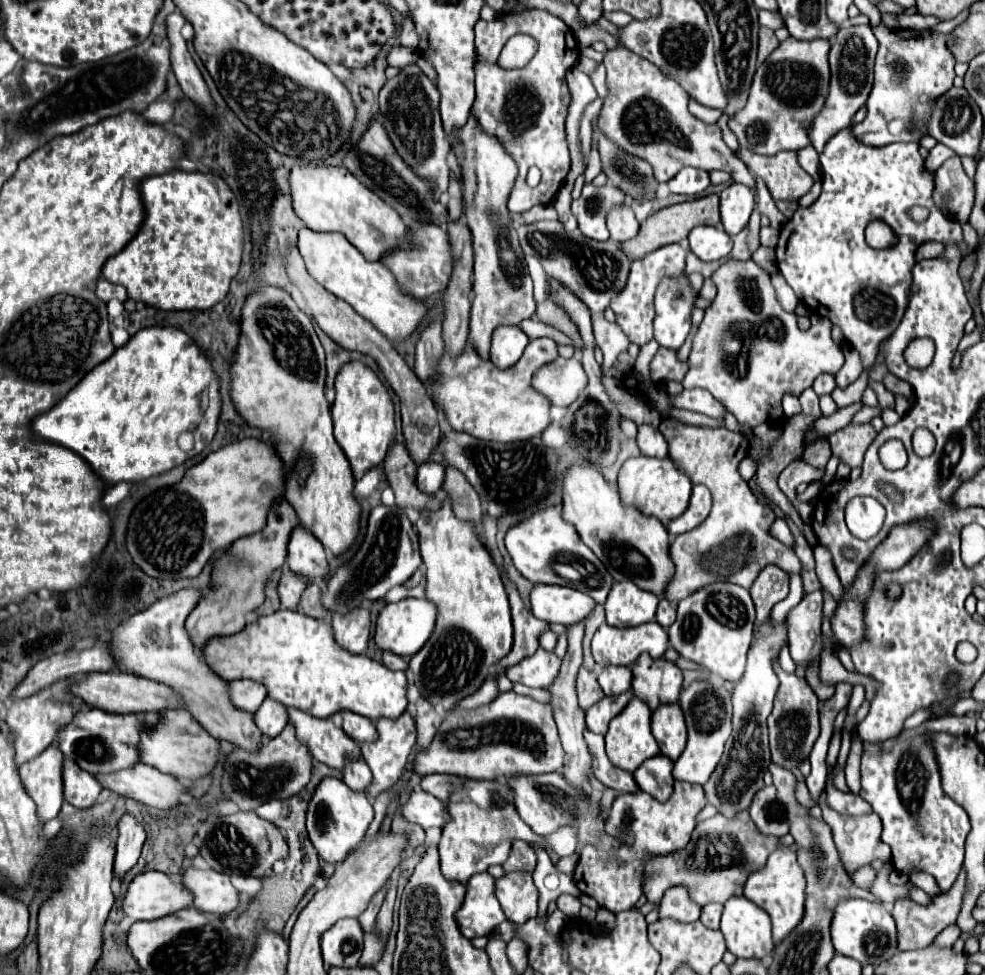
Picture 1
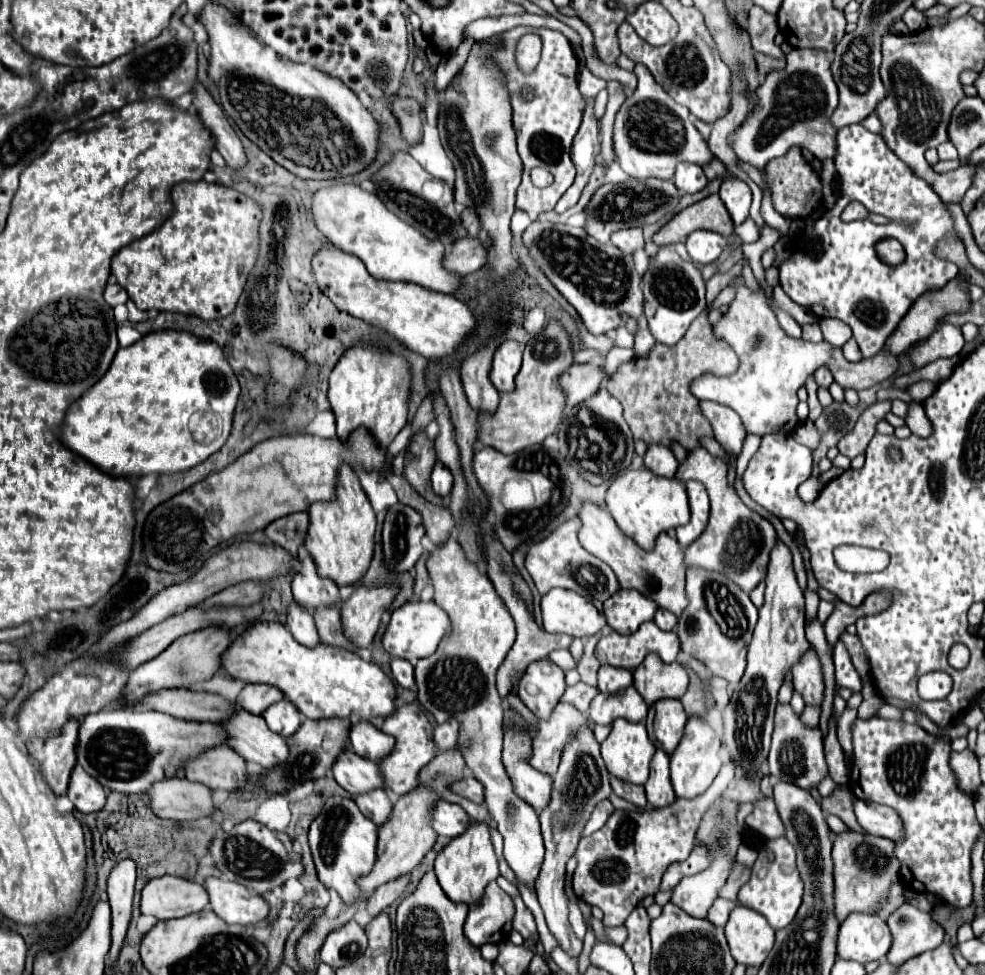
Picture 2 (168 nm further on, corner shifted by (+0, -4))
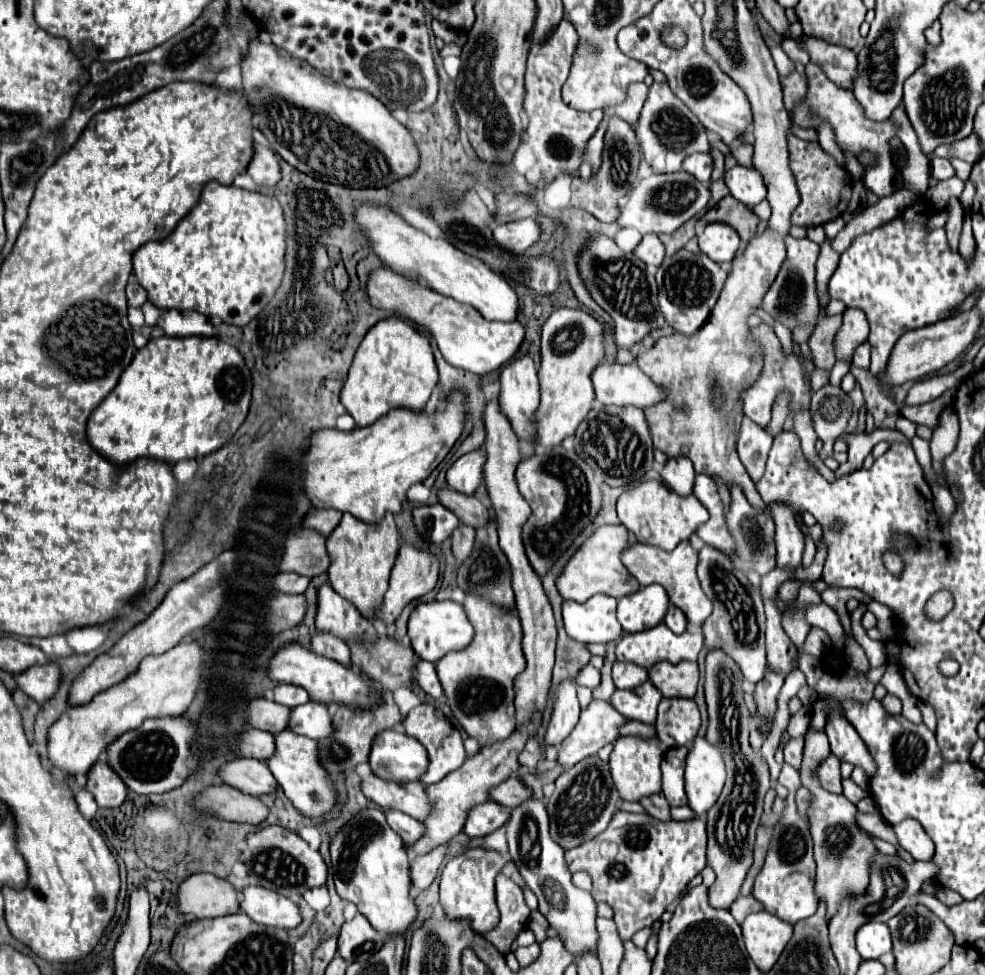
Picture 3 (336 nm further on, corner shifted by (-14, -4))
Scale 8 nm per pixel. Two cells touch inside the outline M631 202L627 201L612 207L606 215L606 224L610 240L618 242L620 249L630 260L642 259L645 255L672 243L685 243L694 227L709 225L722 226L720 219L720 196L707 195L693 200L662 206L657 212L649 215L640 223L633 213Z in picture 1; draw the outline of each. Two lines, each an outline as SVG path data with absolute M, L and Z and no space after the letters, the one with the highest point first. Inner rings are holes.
M707 195L693 200L662 206L657 212L649 215L640 223L640 229L633 239L620 243L620 249L630 260L642 259L645 255L672 243L685 243L694 227L709 225L722 226L720 219L720 196Z
M627 201L612 207L606 215L606 224L610 234L610 240L618 244L636 237L640 222L633 213L631 202Z

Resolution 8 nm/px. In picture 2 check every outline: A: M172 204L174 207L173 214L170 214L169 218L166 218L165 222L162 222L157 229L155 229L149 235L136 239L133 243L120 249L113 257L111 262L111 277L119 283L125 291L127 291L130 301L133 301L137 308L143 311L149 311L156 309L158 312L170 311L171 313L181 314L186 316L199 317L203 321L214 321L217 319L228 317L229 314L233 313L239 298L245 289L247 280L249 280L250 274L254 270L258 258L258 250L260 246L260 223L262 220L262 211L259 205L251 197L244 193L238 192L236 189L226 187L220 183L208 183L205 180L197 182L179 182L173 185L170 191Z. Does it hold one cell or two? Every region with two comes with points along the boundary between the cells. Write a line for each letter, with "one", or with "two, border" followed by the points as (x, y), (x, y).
A: one

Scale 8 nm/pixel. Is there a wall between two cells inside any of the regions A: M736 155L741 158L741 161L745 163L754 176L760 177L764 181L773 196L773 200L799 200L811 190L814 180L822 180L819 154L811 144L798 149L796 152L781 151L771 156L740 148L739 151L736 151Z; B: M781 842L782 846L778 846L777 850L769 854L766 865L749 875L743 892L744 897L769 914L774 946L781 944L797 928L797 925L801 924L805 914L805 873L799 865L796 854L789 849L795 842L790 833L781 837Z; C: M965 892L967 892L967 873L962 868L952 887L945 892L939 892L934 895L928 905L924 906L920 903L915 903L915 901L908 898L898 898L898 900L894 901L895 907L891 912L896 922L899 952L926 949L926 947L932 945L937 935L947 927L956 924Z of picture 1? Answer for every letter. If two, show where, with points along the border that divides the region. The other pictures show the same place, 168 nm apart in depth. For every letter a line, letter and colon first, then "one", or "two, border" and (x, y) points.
A: two, border (796, 152), (798, 163), (813, 180)
B: one
C: one

